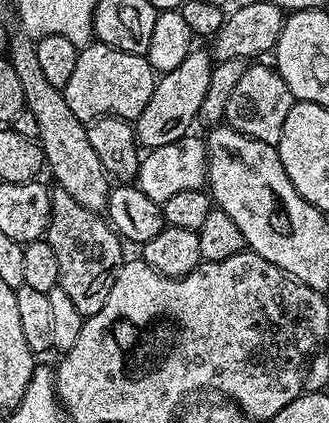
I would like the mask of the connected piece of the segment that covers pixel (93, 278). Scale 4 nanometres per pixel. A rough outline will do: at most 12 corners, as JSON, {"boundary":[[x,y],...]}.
{"boundary":[[57,187],[44,240],[82,317],[107,303],[123,241]]}

